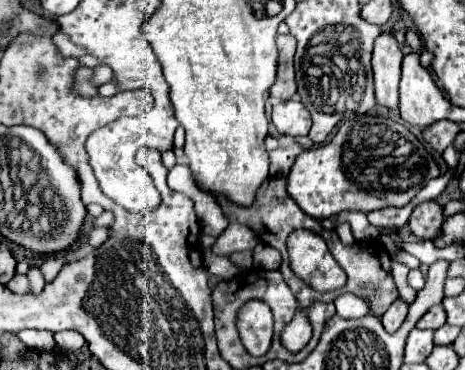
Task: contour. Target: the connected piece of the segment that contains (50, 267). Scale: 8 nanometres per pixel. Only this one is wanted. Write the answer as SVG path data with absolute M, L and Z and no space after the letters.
M54 255L54 257L48 257L44 263L42 263L42 273L44 273L44 279L46 281L52 281L56 275L58 275L58 271L62 269L62 265L64 265L66 261L64 261L64 255Z

